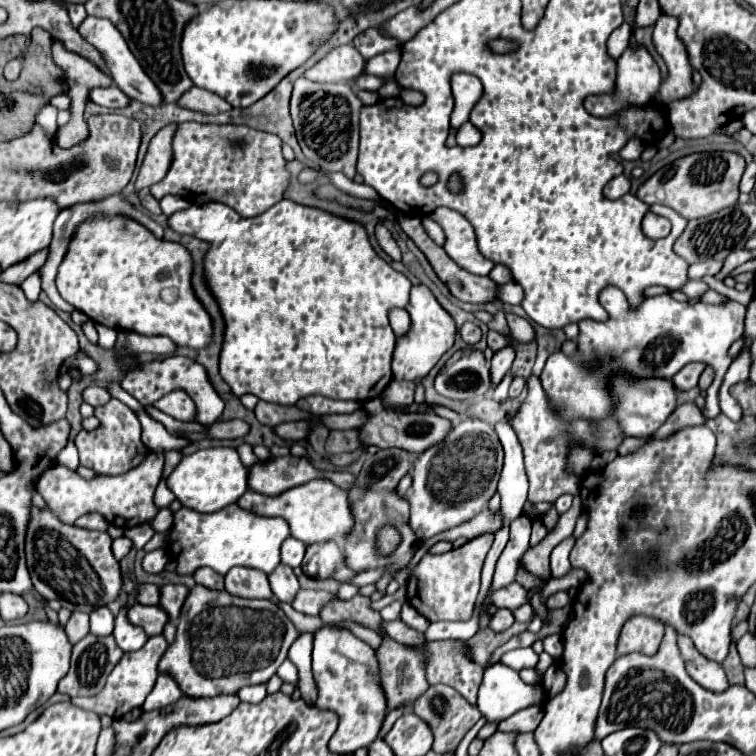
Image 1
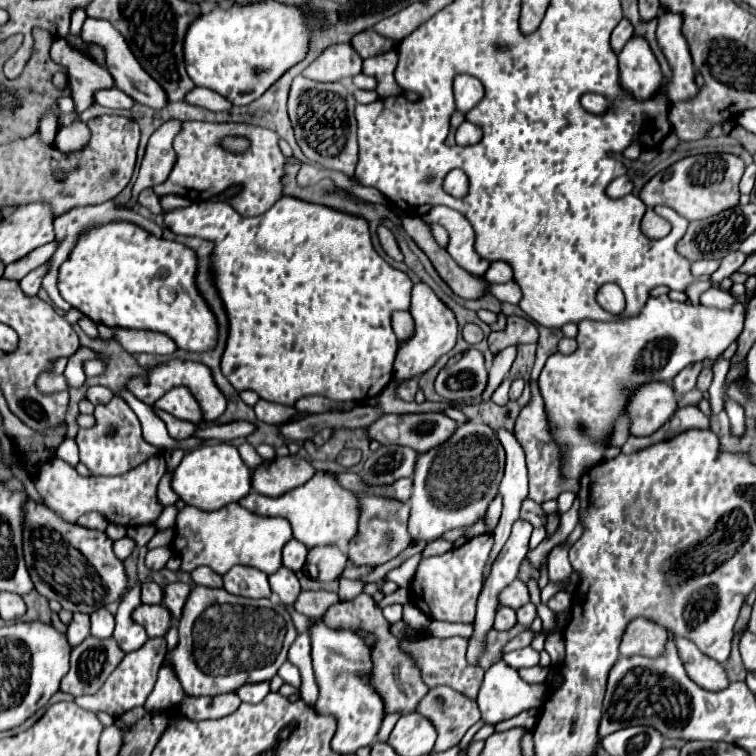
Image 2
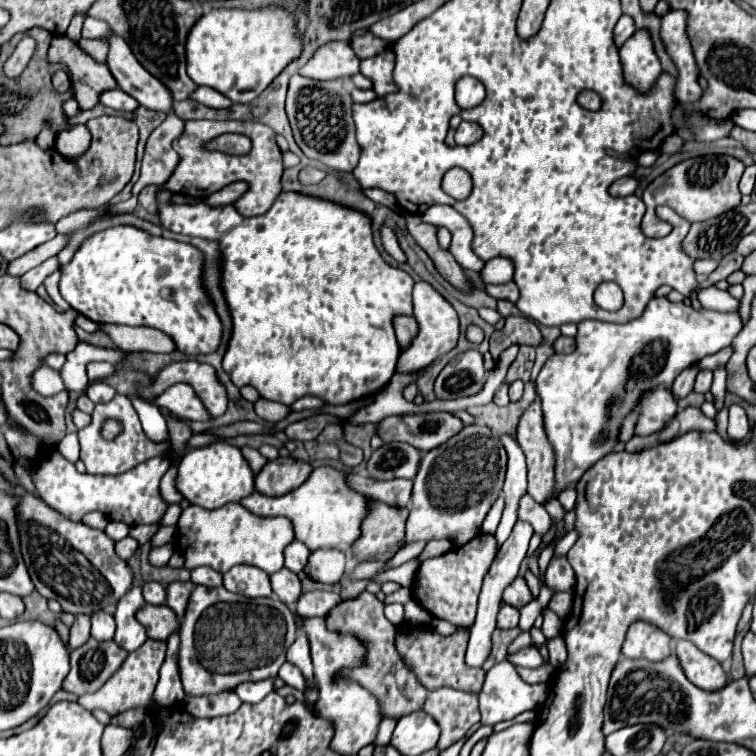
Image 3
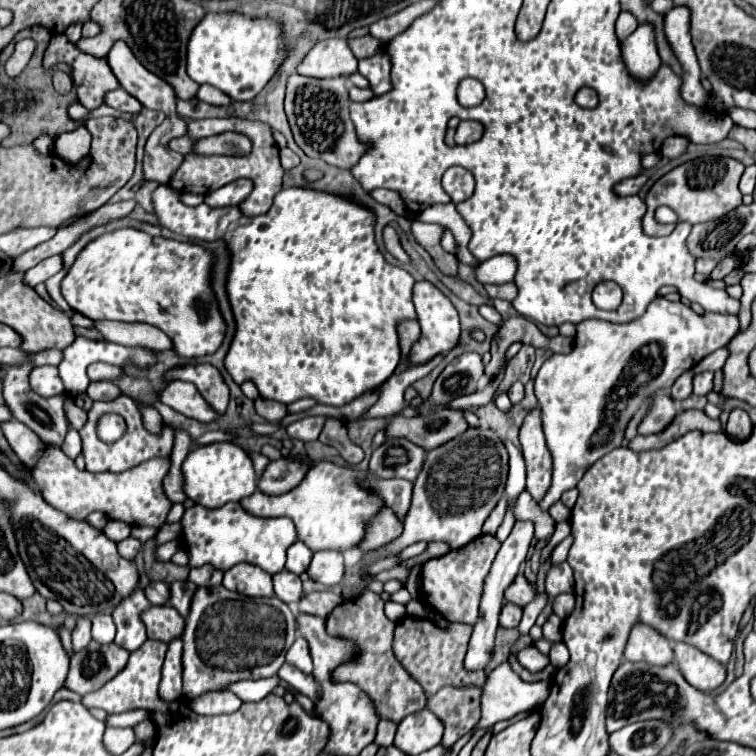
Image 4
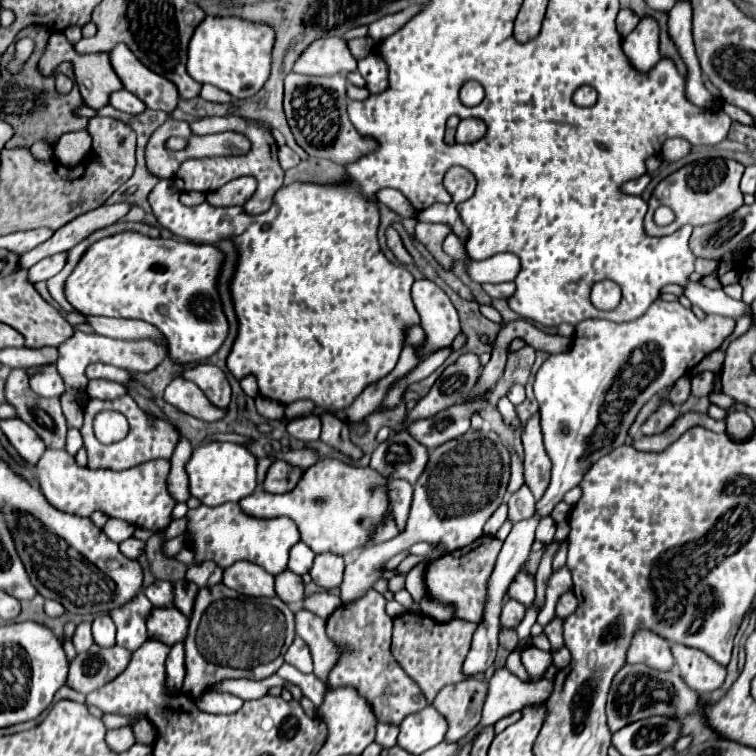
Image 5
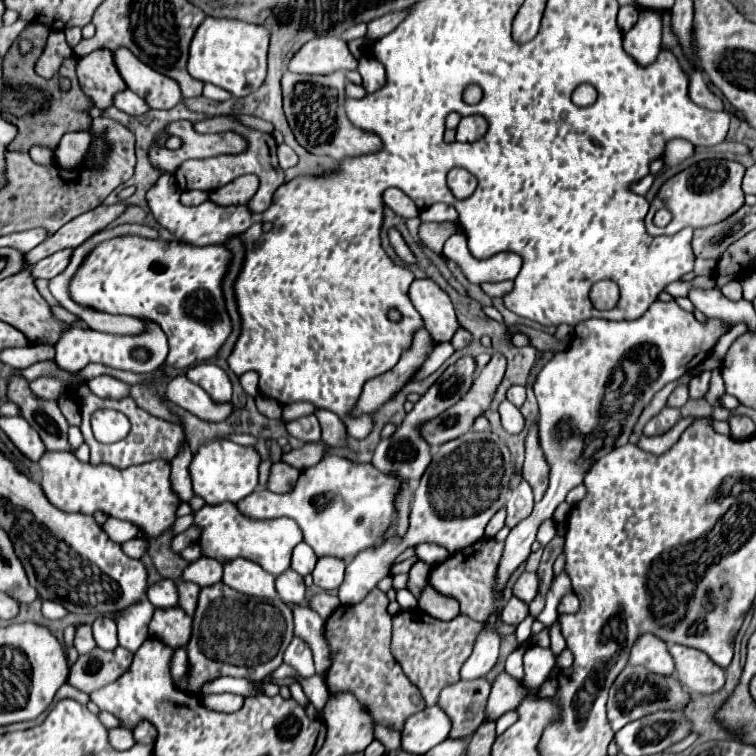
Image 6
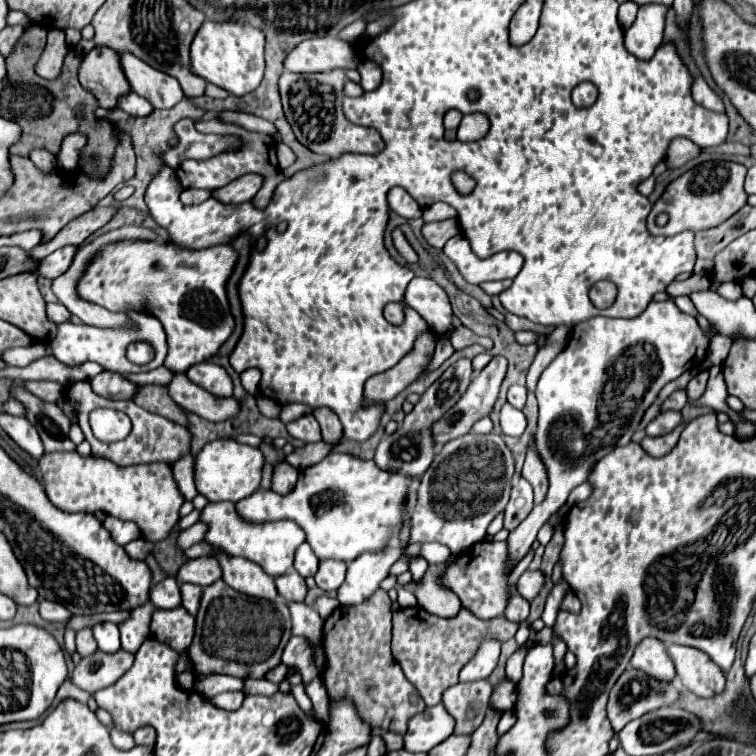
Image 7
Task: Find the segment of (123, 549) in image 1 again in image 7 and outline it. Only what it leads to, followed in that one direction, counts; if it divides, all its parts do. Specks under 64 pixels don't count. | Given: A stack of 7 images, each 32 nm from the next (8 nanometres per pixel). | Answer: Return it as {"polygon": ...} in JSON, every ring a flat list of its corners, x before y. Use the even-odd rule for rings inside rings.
{"polygon":[[132,540,132,542,128,542,128,544,124,546,124,550,126,550,126,554,128,554,130,558,140,558,140,560,144,560,144,556,150,554,150,550,152,550,152,542,148,542,148,540]]}

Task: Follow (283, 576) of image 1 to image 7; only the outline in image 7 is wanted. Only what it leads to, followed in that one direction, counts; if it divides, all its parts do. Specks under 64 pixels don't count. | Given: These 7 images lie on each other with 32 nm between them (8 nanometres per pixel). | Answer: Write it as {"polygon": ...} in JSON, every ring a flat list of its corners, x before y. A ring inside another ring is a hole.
{"polygon":[[296,570,278,576,276,578,276,588,278,588,278,594,286,602,304,602,306,582,304,582,304,578]]}

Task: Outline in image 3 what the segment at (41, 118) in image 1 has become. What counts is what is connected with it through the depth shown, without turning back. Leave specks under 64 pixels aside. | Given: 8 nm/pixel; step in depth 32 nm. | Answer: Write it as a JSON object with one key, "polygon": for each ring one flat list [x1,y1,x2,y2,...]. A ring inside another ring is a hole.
{"polygon":[[44,126,42,128,42,132,38,134,38,138,36,138,36,142,46,150,48,146,54,146,54,138,56,138,56,134,54,134,54,130,50,130,52,126]]}

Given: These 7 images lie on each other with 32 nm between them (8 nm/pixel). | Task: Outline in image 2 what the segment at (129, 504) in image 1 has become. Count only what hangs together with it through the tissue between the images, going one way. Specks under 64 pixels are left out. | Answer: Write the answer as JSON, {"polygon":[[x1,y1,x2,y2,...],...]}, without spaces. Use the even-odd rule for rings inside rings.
{"polygon":[[162,454,150,456,148,460,144,460,144,464,128,470,128,474,90,476,90,478,80,476,72,466,56,458,52,460,52,464,46,464,42,468,34,484,44,504,66,522,76,522,86,512,100,512,110,524,122,524,128,528,128,526,152,524,162,512,162,506,156,500,156,488,164,472,166,472,166,462]]}

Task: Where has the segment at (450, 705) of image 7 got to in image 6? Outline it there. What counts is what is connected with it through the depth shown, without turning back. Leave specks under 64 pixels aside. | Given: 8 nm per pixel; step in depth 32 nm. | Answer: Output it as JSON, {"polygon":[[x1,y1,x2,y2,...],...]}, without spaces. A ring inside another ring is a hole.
{"polygon":[[486,678,460,680,440,692,436,704,452,722,448,738,466,738,476,732,484,720,484,700,488,700]]}

